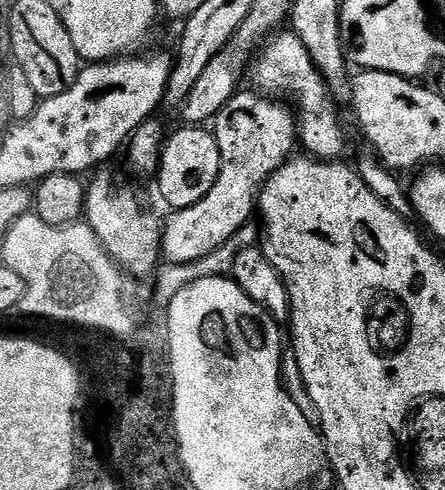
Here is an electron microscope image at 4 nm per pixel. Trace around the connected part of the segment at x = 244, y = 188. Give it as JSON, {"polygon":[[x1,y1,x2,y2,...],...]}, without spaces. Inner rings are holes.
{"polygon":[[244,91,231,96,214,121,220,169,210,194,194,202,194,206,169,211,168,221,163,221,160,250,168,264,198,262,198,258,214,254,218,246,232,240,253,219,265,182,293,155,292,147,297,147,297,113,279,99]]}

